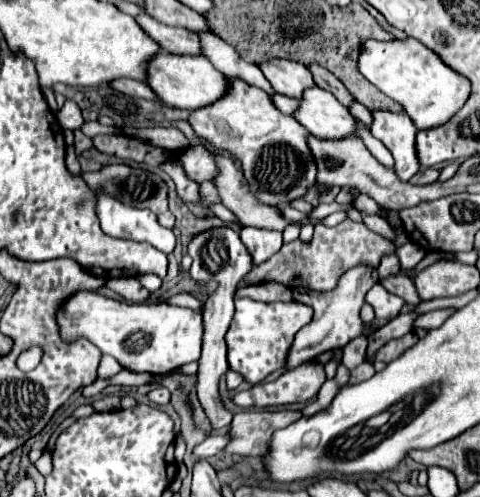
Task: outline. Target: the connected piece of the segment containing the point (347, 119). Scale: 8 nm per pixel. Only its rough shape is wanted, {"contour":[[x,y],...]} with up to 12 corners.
{"contour":[[325,89],[295,119],[323,141],[357,137],[357,119]]}

